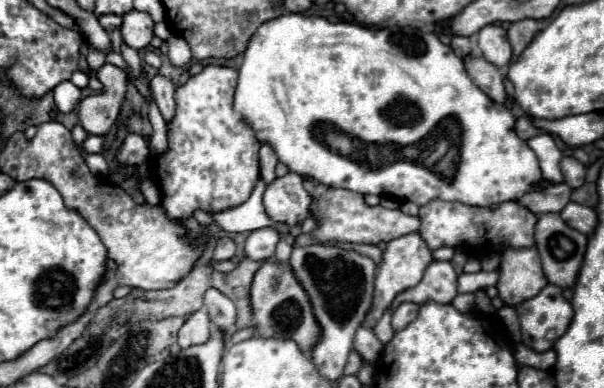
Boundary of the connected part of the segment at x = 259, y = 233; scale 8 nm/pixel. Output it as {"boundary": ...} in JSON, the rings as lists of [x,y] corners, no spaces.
{"boundary":[[[260,228],[260,230],[252,230],[248,240],[246,240],[246,254],[252,260],[264,262],[268,258],[274,256],[276,252],[276,244],[280,240],[280,232],[276,228]]]}

